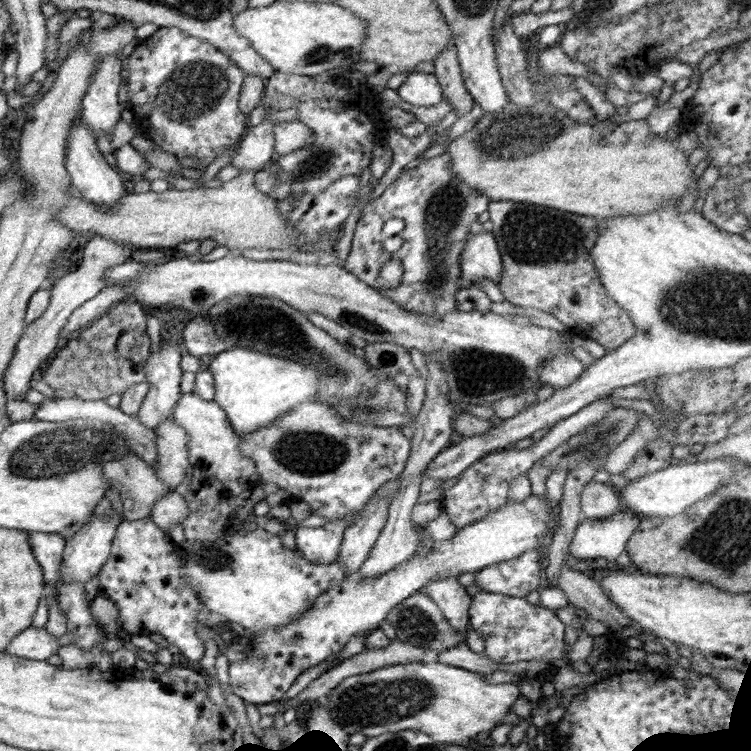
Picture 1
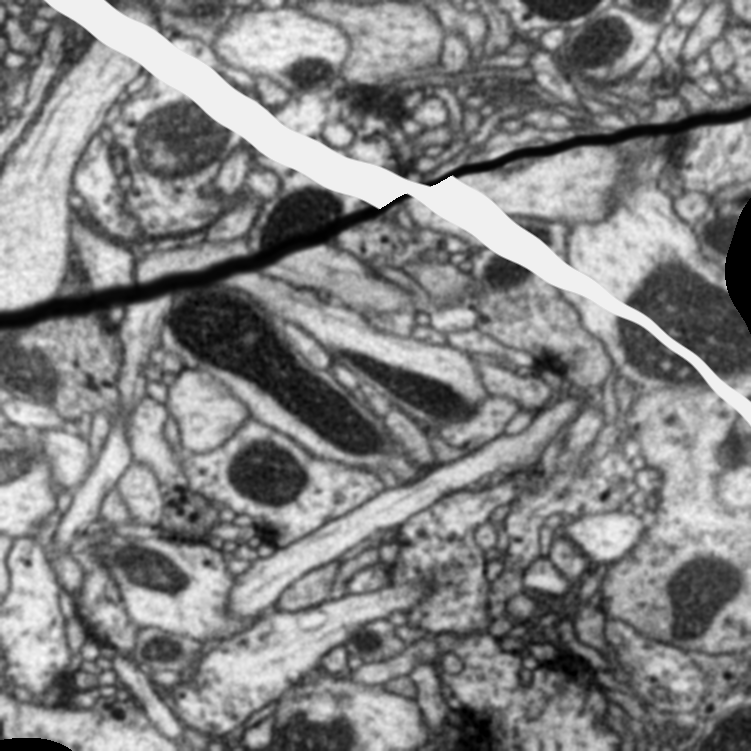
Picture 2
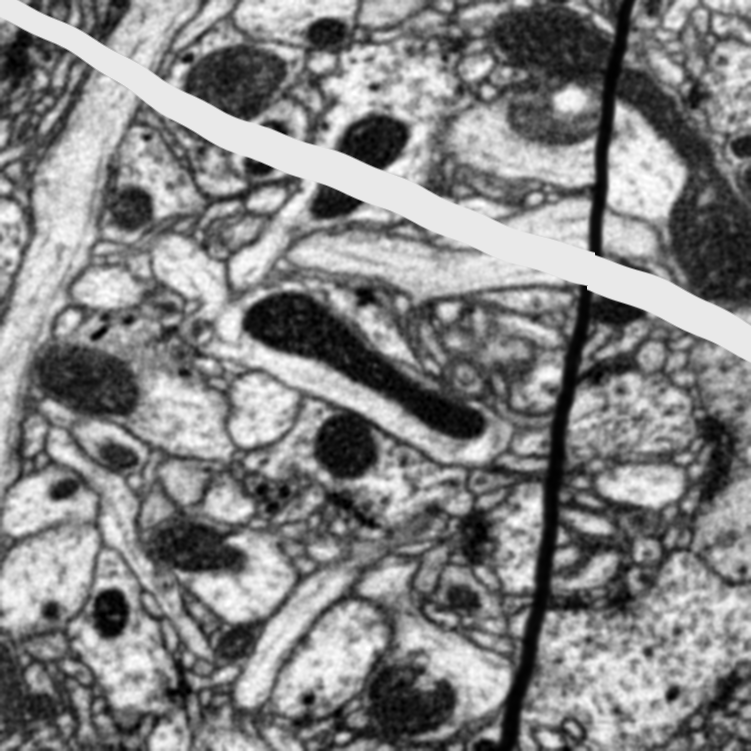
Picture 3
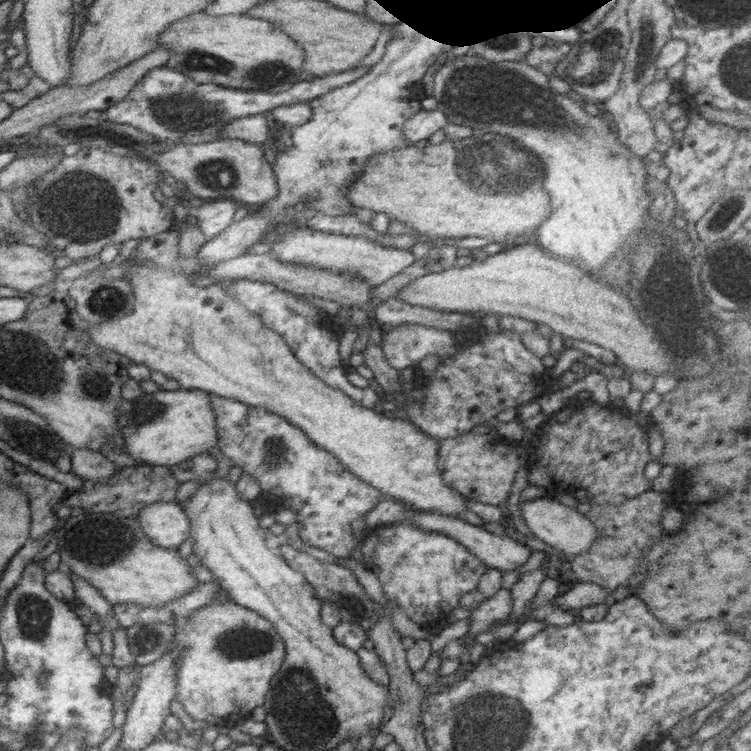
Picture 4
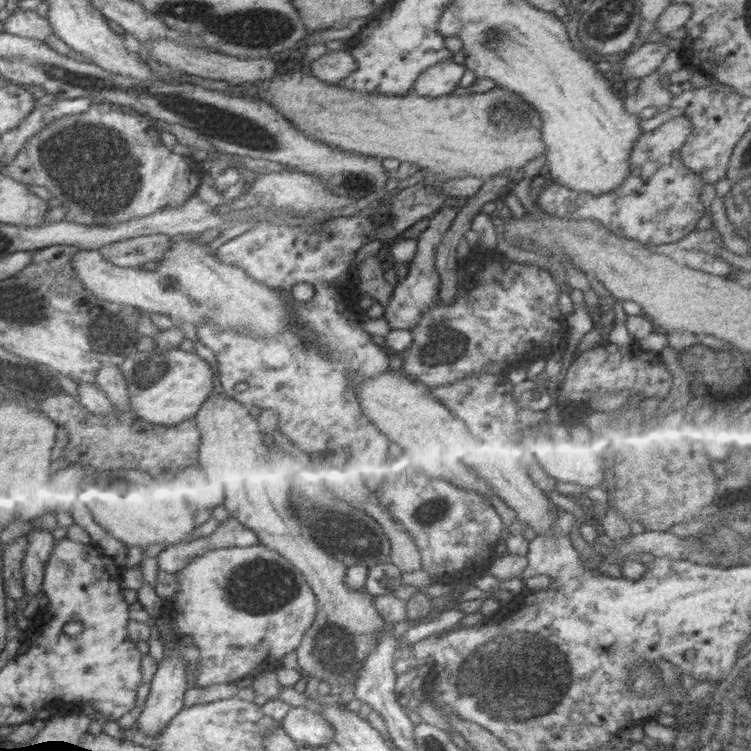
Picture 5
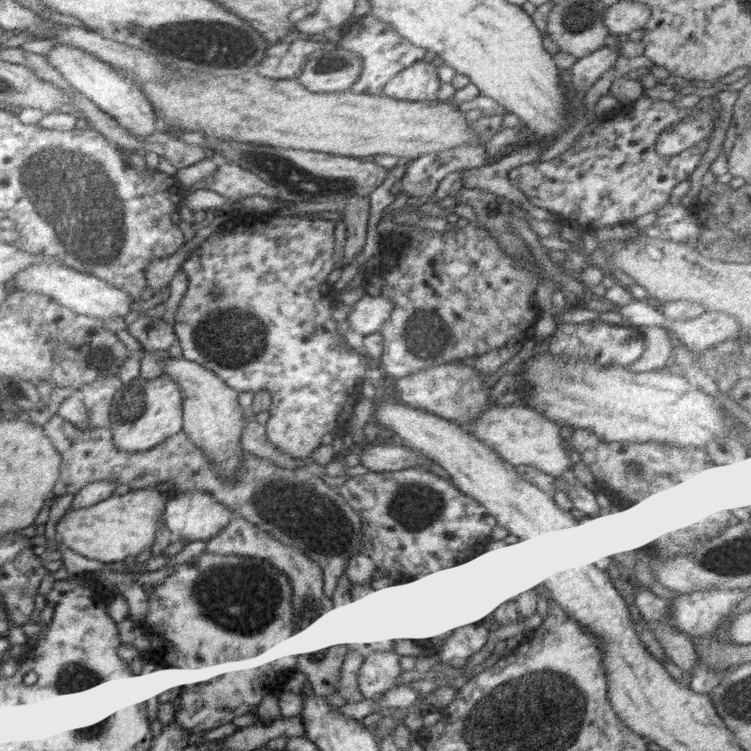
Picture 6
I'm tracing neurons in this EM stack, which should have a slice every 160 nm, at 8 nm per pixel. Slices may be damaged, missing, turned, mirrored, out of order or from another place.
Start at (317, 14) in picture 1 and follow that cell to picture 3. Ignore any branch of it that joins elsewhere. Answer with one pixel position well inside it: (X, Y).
(299, 9)

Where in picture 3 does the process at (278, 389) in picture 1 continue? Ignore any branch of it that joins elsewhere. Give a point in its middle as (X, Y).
(262, 408)

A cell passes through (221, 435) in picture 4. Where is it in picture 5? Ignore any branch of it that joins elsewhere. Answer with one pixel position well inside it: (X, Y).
(311, 384)

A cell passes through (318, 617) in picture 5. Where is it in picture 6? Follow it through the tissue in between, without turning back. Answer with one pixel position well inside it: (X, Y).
(211, 414)

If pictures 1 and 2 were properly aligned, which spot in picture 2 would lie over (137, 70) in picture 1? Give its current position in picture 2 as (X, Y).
(127, 113)

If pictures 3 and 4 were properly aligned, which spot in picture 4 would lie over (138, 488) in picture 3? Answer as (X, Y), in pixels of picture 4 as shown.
(66, 486)

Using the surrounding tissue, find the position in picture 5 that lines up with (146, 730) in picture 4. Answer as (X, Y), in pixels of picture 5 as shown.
(178, 681)

